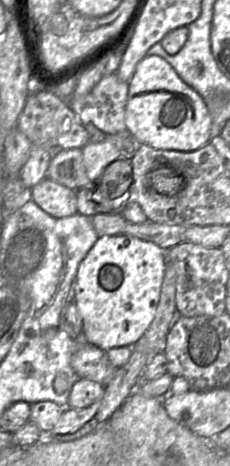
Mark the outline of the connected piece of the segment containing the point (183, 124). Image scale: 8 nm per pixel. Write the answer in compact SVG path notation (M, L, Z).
M146 55L128 82L125 125L139 142L159 150L194 151L211 140L211 116L205 101L158 55Z

